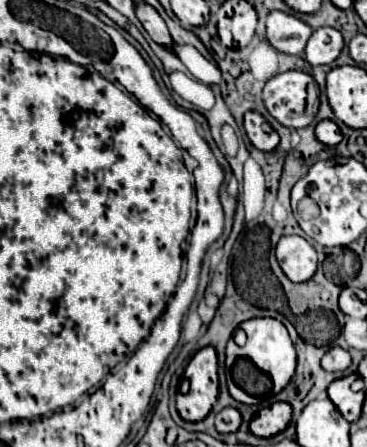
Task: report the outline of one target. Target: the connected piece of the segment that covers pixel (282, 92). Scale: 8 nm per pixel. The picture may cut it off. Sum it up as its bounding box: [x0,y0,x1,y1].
[264,70,320,128]

